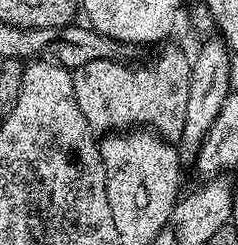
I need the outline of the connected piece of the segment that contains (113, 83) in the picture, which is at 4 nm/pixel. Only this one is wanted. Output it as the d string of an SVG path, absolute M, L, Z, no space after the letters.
M165 46L147 66L100 59L73 71L76 104L80 104L80 112L84 112L95 135L149 128L166 141L178 143L188 113L192 58L178 46Z

